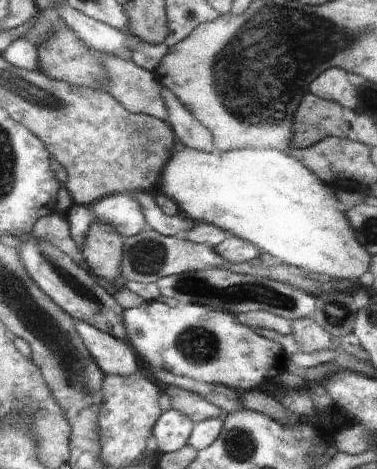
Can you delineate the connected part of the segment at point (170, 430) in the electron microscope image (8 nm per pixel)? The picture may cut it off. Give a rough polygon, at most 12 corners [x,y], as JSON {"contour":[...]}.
{"contour":[[162,412],[152,430],[159,452],[187,445],[192,420]]}

